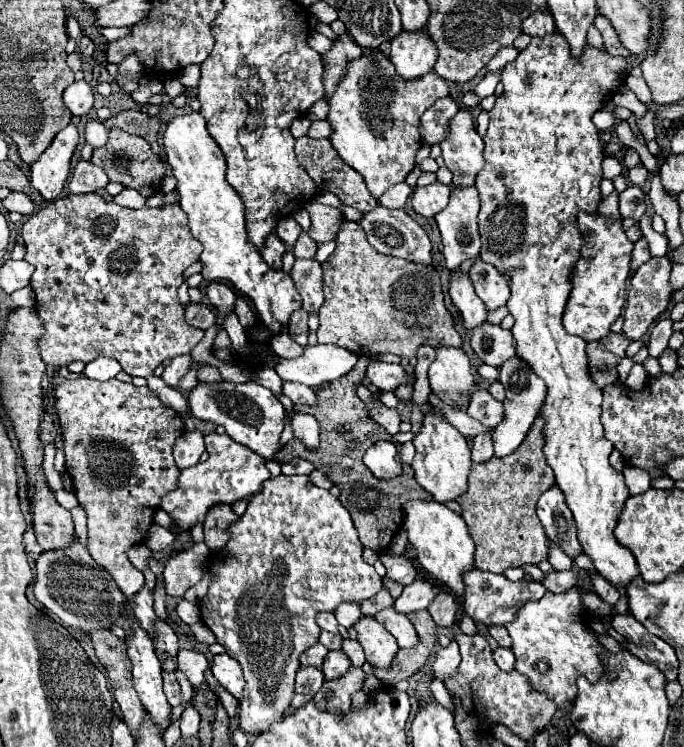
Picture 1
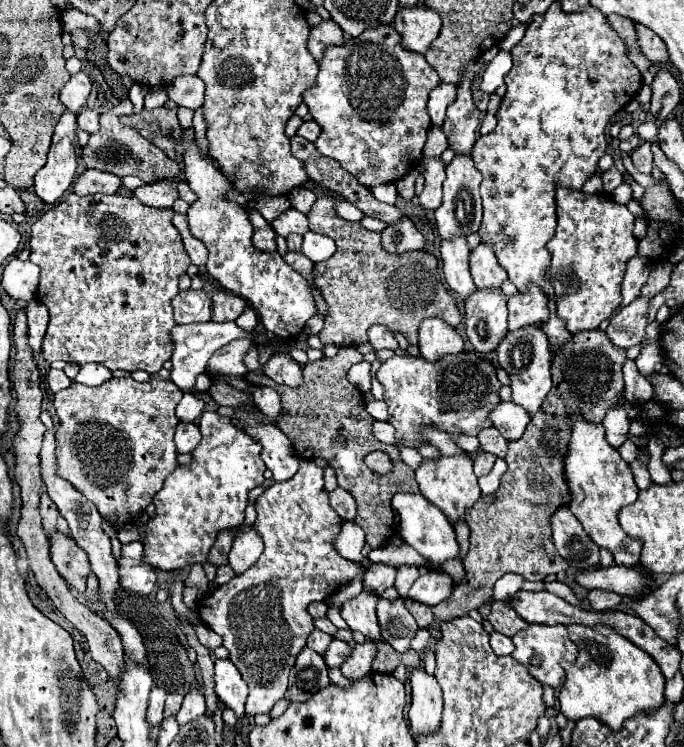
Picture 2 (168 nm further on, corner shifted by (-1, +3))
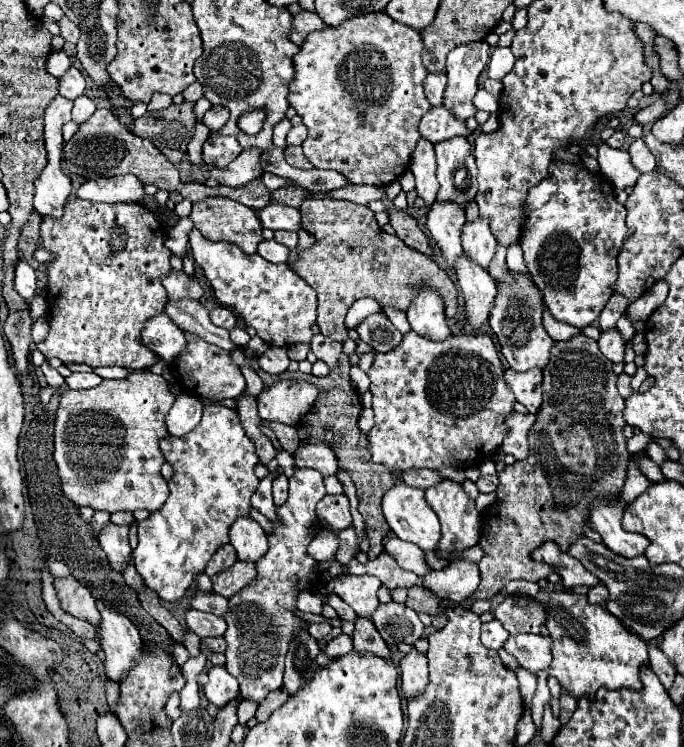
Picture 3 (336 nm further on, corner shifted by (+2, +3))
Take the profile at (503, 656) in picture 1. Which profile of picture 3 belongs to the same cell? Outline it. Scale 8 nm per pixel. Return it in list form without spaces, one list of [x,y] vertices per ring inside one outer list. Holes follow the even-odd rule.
[[[497,620],[481,626],[481,642],[483,642],[483,646],[489,648],[489,650],[499,650],[499,648],[503,648],[503,644],[505,644],[507,638],[509,638],[509,632],[507,632]]]

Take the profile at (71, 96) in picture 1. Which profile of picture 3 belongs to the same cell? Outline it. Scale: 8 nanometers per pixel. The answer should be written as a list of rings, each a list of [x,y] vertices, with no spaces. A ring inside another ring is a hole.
[[[71,66],[67,72],[65,72],[65,76],[61,76],[59,78],[59,94],[65,98],[65,100],[75,100],[77,96],[81,96],[85,92],[85,78],[83,78],[83,74],[75,68],[75,66]]]

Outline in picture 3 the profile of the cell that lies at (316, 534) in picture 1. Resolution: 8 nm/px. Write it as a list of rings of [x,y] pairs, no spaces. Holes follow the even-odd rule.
[[[295,468],[293,476],[291,476],[291,484],[289,484],[289,498],[285,500],[285,504],[277,506],[279,520],[269,520],[273,526],[273,530],[267,534],[269,550],[263,558],[259,558],[255,562],[257,576],[245,588],[241,588],[237,594],[233,594],[229,598],[229,610],[223,614],[223,620],[227,622],[227,632],[223,634],[223,638],[227,642],[225,668],[229,674],[233,674],[239,680],[241,696],[247,700],[263,702],[269,692],[281,688],[283,670],[285,670],[285,654],[289,650],[289,644],[301,630],[307,628],[307,622],[297,616],[297,612],[299,612],[295,608],[297,596],[301,592],[319,592],[323,586],[321,564],[315,558],[311,558],[307,552],[307,546],[313,540],[313,526],[317,524],[315,506],[325,496],[323,486],[325,484],[323,484],[321,472],[313,472],[311,468]]]

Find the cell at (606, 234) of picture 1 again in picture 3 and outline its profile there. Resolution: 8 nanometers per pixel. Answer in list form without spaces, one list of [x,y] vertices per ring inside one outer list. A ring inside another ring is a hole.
[[[567,162],[551,164],[549,172],[551,178],[531,188],[529,196],[525,198],[527,220],[521,248],[529,274],[537,288],[543,292],[543,300],[549,306],[553,318],[583,330],[597,320],[613,294],[613,284],[617,284],[617,256],[625,240],[631,236],[631,230],[625,224],[627,210],[615,200],[611,182],[601,174],[591,174],[589,170]]]

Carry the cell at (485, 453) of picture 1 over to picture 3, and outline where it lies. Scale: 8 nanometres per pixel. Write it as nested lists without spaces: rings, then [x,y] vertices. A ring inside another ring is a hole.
[[[479,476],[479,480],[477,480],[479,492],[493,492],[493,490],[497,490],[497,484],[499,484],[497,476]]]

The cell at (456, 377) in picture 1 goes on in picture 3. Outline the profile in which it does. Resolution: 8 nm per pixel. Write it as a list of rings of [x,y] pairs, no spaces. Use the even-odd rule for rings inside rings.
[[[431,288],[419,290],[417,298],[411,302],[411,308],[407,310],[407,320],[413,332],[429,340],[441,342],[451,336],[451,330],[447,326],[447,318],[443,312],[443,300]]]

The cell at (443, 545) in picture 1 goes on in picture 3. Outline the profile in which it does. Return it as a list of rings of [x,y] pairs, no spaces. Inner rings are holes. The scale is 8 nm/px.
[[[395,484],[391,490],[385,492],[383,496],[383,514],[385,520],[389,524],[389,528],[405,542],[413,542],[417,544],[421,550],[435,550],[439,540],[441,540],[441,526],[439,526],[439,518],[437,514],[429,508],[429,504],[425,502],[423,490],[421,488],[413,488],[407,484]]]

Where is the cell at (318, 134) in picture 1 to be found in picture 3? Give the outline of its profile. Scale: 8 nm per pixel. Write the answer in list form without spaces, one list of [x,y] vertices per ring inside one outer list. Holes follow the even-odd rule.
[[[299,124],[299,126],[293,126],[291,132],[287,134],[287,144],[301,144],[305,138],[307,138],[307,128],[305,124]]]

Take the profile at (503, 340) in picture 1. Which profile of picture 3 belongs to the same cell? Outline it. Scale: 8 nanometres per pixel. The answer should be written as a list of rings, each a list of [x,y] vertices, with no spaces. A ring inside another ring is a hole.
[[[465,254],[459,258],[455,274],[463,292],[467,322],[479,330],[489,322],[489,312],[497,298],[497,284],[485,268],[473,264]]]

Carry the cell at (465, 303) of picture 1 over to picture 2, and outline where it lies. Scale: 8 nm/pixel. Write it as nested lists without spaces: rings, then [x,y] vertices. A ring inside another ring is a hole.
[[[456,236],[450,240],[442,240],[440,242],[440,254],[442,254],[442,270],[444,270],[444,278],[448,282],[448,286],[460,296],[460,298],[468,298],[472,290],[476,290],[474,280],[470,276],[470,268],[468,268],[468,256],[470,256],[470,248],[466,242],[466,236]]]

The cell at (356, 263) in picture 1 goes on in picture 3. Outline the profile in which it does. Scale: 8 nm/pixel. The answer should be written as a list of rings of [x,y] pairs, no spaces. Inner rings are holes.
[[[303,200],[301,204],[303,228],[317,238],[311,250],[299,254],[293,270],[317,292],[317,324],[321,334],[345,342],[349,338],[345,328],[345,314],[349,306],[361,296],[375,298],[381,306],[393,306],[407,312],[407,270],[411,286],[427,286],[443,296],[445,314],[453,318],[457,312],[457,288],[449,274],[441,270],[429,256],[409,248],[397,236],[383,232],[375,214],[367,206],[349,200]]]

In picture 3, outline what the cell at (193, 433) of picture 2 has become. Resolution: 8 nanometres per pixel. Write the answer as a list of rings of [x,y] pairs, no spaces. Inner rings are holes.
[[[183,394],[177,396],[177,402],[173,404],[169,416],[167,416],[167,430],[171,436],[187,436],[201,420],[201,402],[195,396]]]

